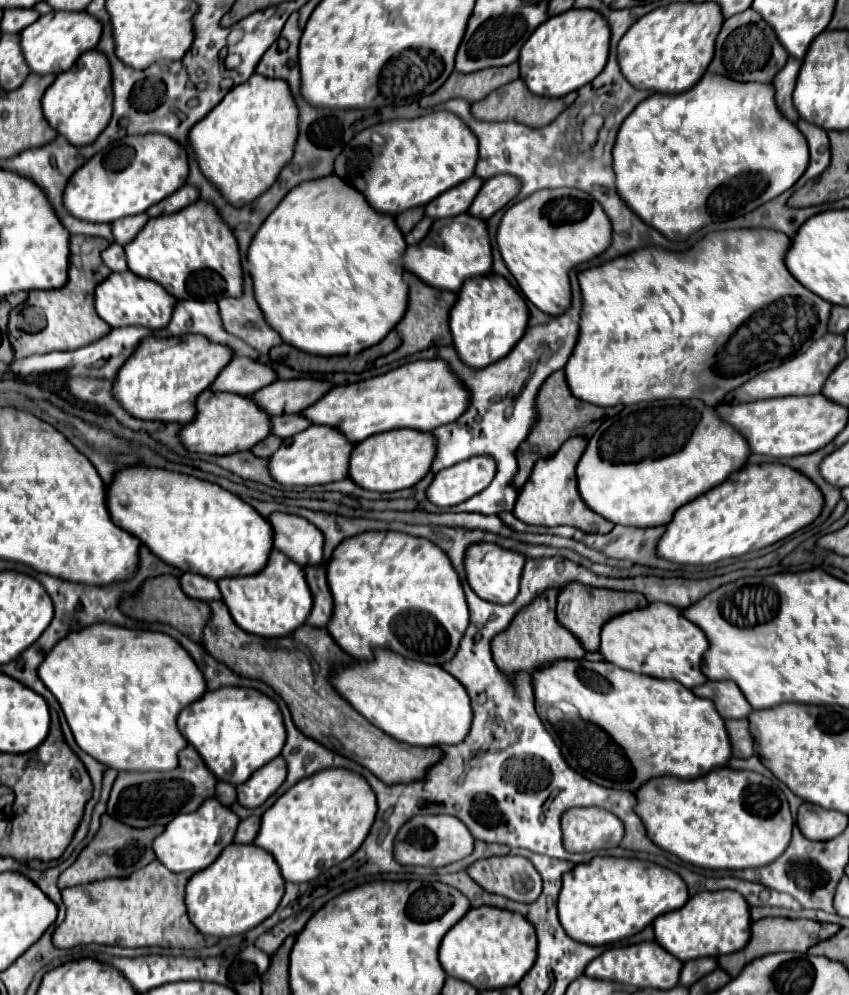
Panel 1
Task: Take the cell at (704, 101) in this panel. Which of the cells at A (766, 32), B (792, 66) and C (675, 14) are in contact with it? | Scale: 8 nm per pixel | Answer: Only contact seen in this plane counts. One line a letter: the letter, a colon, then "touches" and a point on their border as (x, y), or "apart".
A: touches (736, 81)
B: touches (779, 109)
C: touches (682, 91)

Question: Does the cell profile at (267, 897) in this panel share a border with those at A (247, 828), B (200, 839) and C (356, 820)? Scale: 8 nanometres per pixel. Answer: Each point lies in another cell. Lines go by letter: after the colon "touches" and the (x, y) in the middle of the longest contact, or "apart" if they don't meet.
A: touches (243, 843)
B: touches (214, 861)
C: touches (273, 859)

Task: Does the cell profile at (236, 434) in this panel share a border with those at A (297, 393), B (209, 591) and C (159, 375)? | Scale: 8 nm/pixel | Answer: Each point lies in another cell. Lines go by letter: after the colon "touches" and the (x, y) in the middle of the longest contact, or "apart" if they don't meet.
A: touches (259, 407)
B: apart
C: touches (195, 407)

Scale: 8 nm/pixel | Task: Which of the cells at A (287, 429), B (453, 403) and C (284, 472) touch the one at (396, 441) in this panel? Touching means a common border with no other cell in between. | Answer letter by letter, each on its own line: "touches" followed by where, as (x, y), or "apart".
A: apart
B: touches (394, 429)
C: touches (348, 460)

